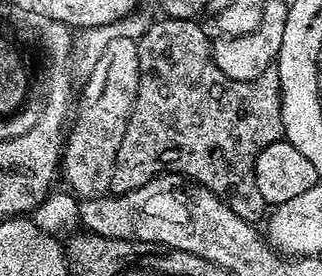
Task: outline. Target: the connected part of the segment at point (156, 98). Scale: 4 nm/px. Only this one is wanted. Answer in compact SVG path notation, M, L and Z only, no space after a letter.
M161 18L152 21L148 30L138 40L139 91L128 118L127 129L119 144L114 171L111 174L109 191L115 196L124 196L139 190L146 182L160 174L176 174L194 178L198 187L211 191L219 200L254 224L267 214L267 204L255 184L255 160L267 144L275 144L285 137L283 112L281 111L281 81L275 68L263 72L250 82L231 80L223 76L213 59L211 38L198 25L187 18Z

